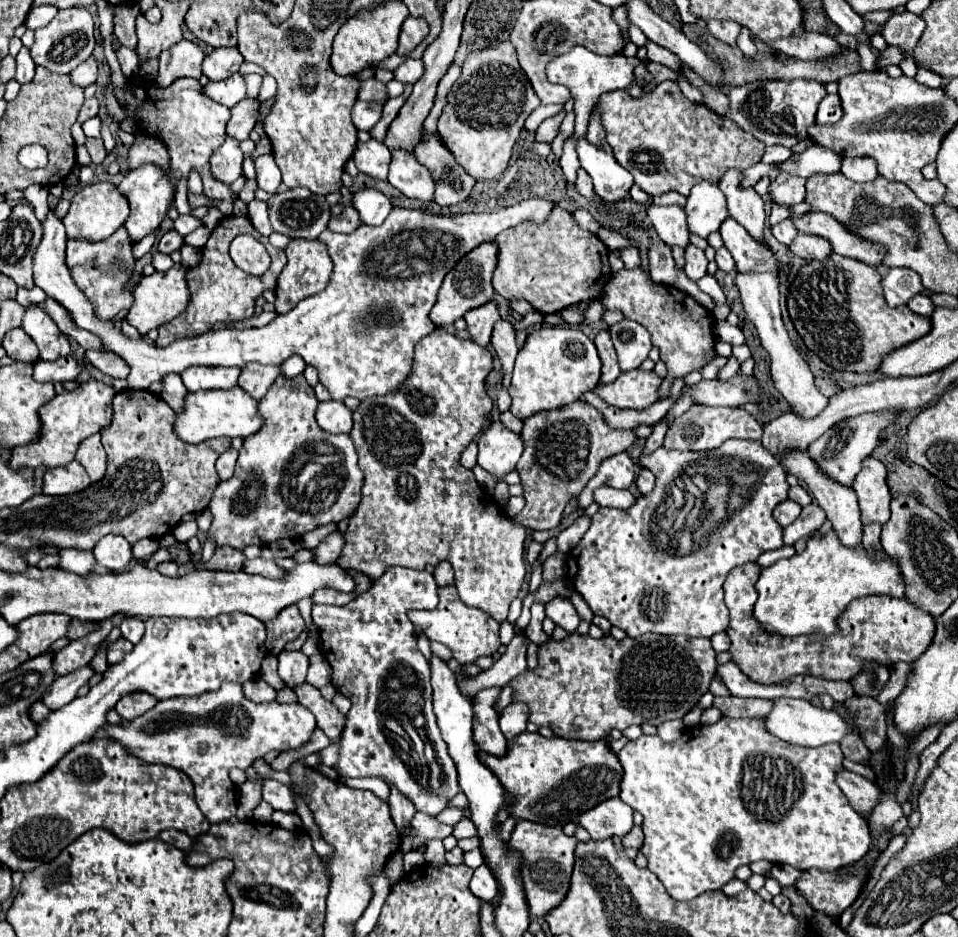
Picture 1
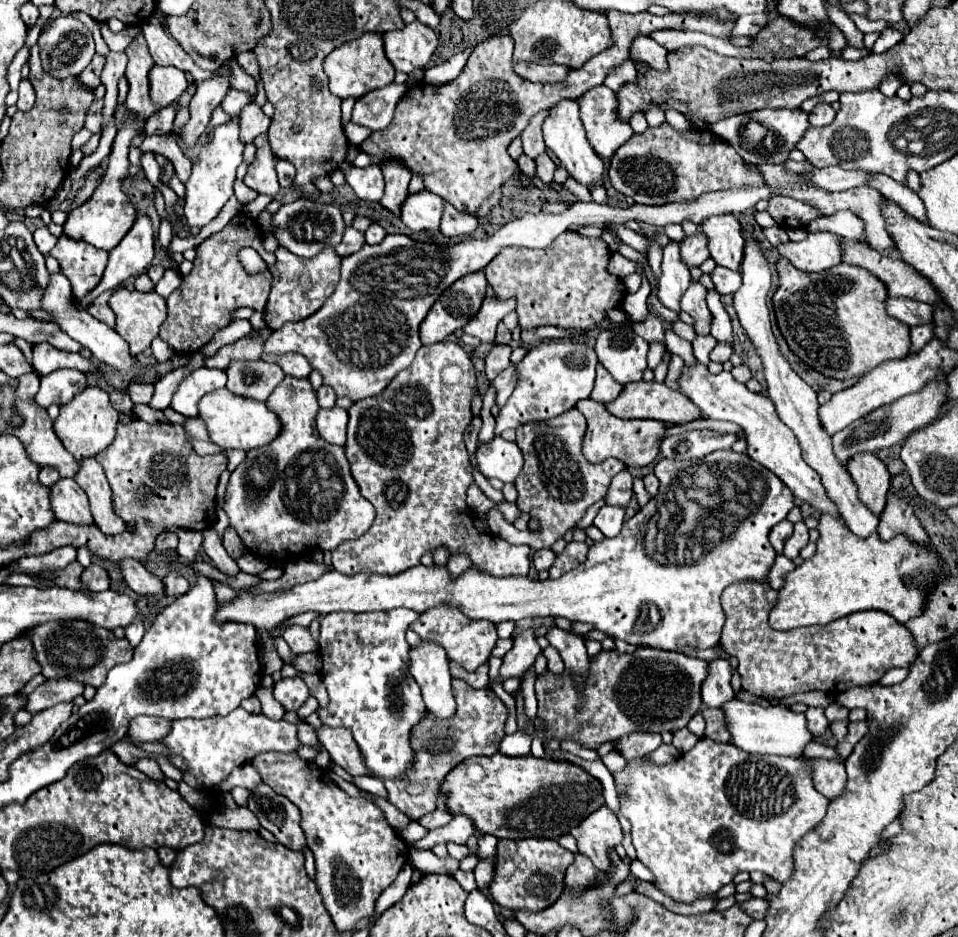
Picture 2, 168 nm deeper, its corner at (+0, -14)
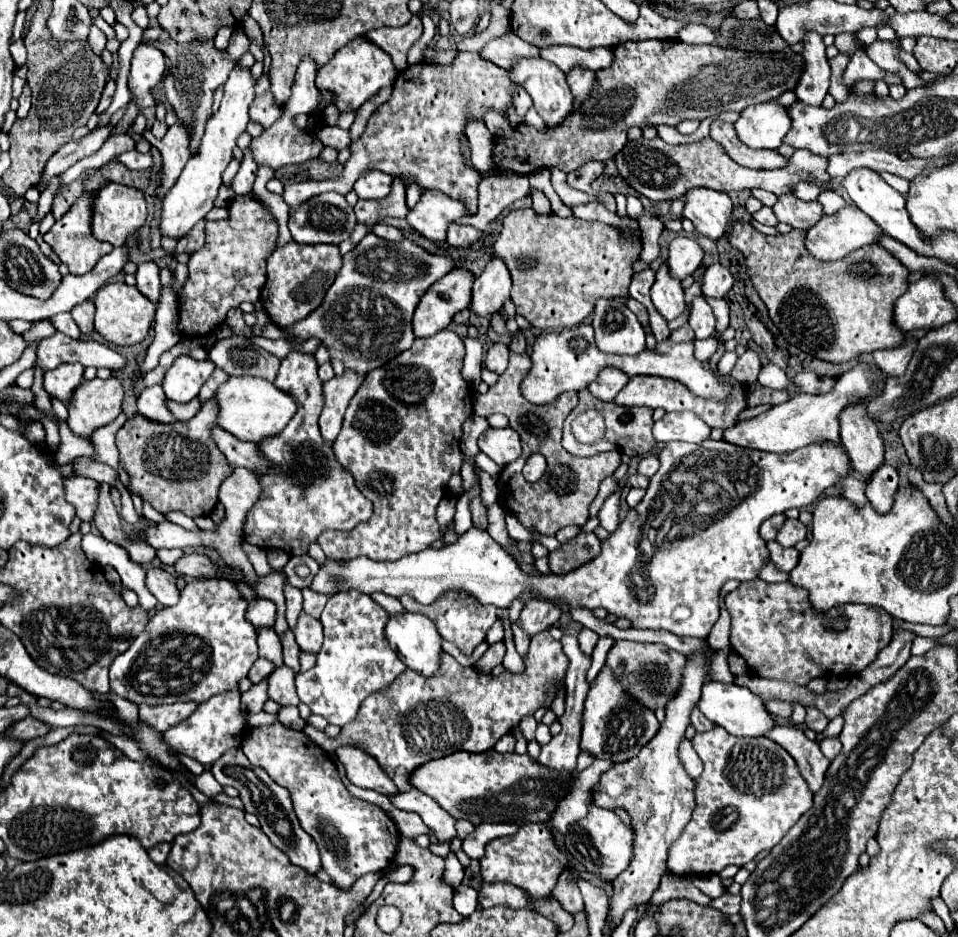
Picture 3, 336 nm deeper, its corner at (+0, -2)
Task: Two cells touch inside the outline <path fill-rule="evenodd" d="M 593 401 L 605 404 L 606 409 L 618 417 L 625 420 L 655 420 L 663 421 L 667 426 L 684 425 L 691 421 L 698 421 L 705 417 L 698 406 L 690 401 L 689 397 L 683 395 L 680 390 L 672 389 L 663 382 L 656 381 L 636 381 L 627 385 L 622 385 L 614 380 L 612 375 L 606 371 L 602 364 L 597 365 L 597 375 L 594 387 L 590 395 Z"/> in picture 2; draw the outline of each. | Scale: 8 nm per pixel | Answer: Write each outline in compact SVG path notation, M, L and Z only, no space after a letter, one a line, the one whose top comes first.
M598 364L597 375L590 398L597 403L610 403L610 401L617 399L618 395L621 395L623 387L624 385L614 380L602 364Z
M636 381L624 385L621 395L617 399L605 403L606 409L618 417L618 419L625 420L655 420L663 421L667 426L684 425L691 421L698 421L705 417L703 412L699 410L698 406L690 401L689 397L683 395L680 390L672 389L663 382L656 381Z

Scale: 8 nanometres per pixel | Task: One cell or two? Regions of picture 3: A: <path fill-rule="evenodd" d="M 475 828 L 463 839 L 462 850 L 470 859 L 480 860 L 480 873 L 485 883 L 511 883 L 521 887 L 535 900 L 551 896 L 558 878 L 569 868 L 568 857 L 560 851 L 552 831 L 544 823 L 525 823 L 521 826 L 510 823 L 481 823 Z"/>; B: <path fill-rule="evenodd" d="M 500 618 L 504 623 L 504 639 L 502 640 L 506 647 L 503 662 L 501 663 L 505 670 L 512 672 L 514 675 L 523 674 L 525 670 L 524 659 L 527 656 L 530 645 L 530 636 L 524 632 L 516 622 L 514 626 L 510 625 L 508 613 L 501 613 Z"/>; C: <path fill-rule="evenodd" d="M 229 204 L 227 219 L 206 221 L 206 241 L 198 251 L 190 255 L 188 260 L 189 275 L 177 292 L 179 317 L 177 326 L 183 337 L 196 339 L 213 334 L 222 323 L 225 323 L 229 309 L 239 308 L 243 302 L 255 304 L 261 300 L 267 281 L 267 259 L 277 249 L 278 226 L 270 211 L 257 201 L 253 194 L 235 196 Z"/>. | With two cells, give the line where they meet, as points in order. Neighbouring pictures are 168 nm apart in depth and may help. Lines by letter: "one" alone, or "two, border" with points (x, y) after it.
A: two, border (519, 826), (511, 834), (493, 838), (484, 847), (481, 860)
B: two, border (512, 626), (514, 647), (522, 658)
C: one

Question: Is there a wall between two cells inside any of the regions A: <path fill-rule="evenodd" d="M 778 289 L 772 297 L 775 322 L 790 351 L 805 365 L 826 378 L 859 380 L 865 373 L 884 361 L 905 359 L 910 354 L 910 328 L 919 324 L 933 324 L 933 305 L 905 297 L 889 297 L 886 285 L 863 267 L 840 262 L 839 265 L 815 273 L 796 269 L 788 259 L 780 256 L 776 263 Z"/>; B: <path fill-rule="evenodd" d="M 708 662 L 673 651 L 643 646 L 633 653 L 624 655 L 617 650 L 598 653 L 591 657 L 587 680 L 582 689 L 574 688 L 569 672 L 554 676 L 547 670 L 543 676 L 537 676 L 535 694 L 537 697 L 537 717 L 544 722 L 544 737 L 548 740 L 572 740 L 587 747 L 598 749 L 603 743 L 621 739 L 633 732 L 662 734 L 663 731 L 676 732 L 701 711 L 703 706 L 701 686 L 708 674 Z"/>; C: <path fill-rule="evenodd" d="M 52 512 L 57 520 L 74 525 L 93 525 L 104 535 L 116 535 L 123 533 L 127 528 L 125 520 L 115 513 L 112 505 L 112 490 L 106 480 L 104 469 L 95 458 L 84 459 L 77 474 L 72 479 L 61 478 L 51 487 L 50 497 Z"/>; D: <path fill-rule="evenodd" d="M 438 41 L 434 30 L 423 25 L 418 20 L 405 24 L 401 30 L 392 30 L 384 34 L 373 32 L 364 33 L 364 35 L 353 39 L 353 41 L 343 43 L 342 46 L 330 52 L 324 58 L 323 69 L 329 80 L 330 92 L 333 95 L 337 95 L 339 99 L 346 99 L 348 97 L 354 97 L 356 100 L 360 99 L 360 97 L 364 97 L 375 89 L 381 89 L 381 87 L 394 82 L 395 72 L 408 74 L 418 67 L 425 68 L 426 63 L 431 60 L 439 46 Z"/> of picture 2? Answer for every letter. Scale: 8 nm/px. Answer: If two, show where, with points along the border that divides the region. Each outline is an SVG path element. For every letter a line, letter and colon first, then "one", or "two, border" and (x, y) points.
A: two, border (889, 298), (885, 301), (885, 311), (909, 328)
B: one
C: two, border (73, 478), (87, 497), (94, 523)
D: two, border (383, 34), (381, 36), (383, 51), (395, 71)

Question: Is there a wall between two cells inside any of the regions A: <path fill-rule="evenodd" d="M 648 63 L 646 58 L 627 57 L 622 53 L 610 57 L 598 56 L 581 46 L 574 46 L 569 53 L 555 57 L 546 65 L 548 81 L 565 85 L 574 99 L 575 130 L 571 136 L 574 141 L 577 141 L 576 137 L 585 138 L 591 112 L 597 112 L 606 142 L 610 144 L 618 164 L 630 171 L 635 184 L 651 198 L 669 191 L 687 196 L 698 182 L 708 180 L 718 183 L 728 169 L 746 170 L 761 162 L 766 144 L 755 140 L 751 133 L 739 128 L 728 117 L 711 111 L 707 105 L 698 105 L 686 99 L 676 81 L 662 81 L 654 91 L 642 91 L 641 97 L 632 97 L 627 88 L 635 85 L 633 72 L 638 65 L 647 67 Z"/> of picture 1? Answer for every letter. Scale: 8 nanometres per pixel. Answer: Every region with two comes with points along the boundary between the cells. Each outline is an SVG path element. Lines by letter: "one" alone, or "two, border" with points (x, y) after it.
A: two, border (626, 90), (614, 89), (604, 92), (597, 99), (596, 104), (592, 108), (593, 111)

